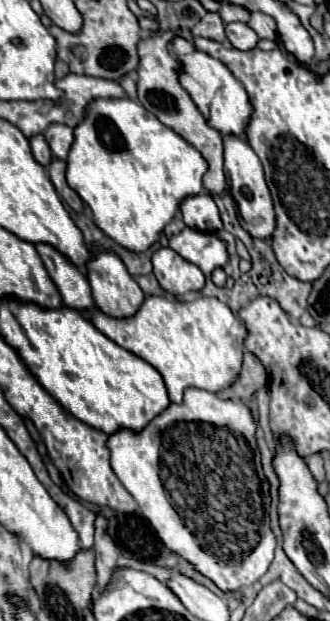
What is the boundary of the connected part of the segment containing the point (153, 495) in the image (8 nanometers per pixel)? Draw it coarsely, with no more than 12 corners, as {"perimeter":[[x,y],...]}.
{"perimeter":[[188,390],[112,470],[222,592],[274,558],[248,400]]}

